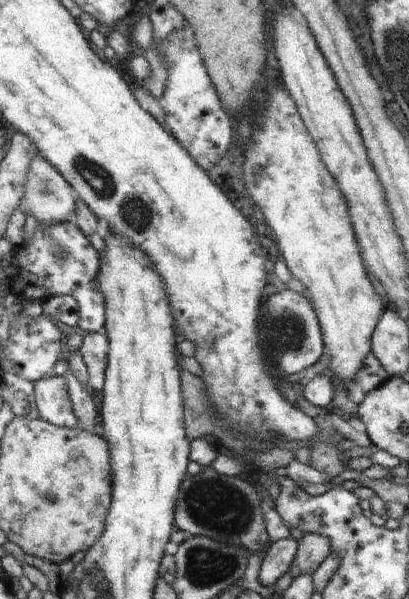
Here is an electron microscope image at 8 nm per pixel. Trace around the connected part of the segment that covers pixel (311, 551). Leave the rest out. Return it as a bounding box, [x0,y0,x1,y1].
[289,534,331,578]

